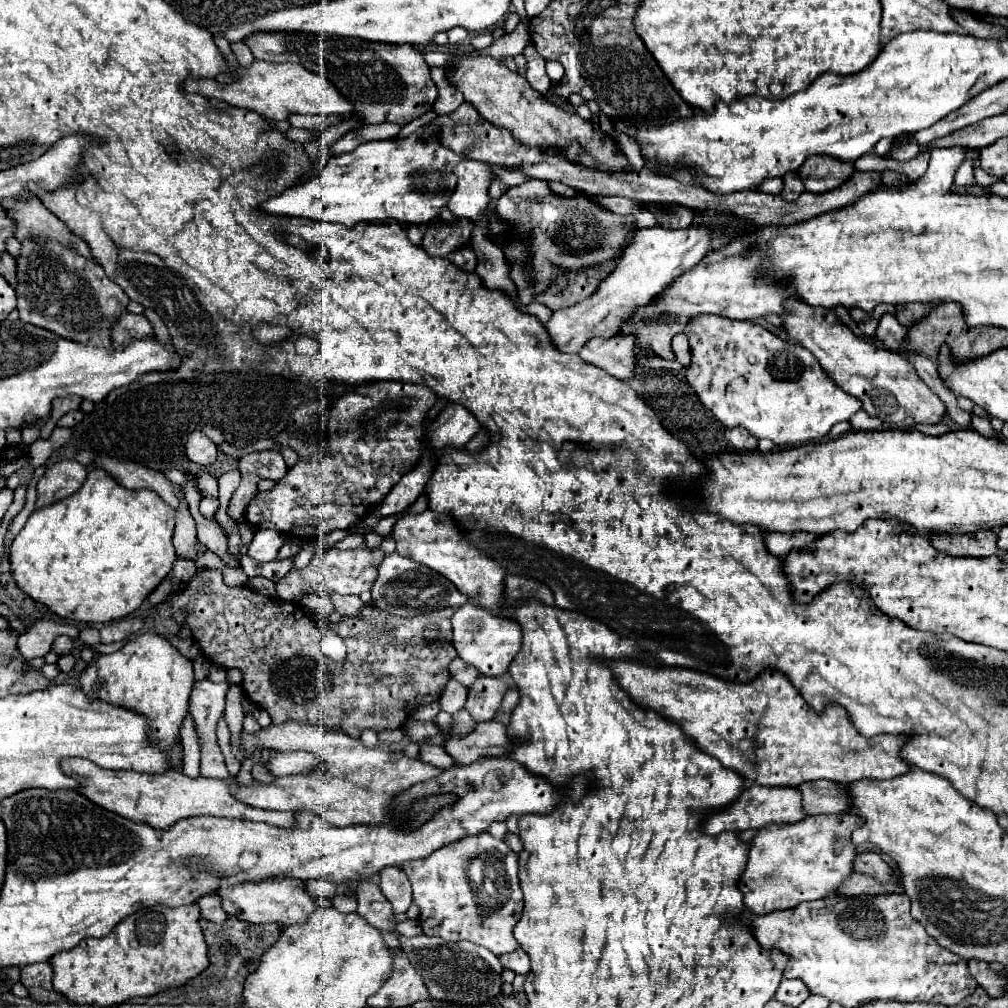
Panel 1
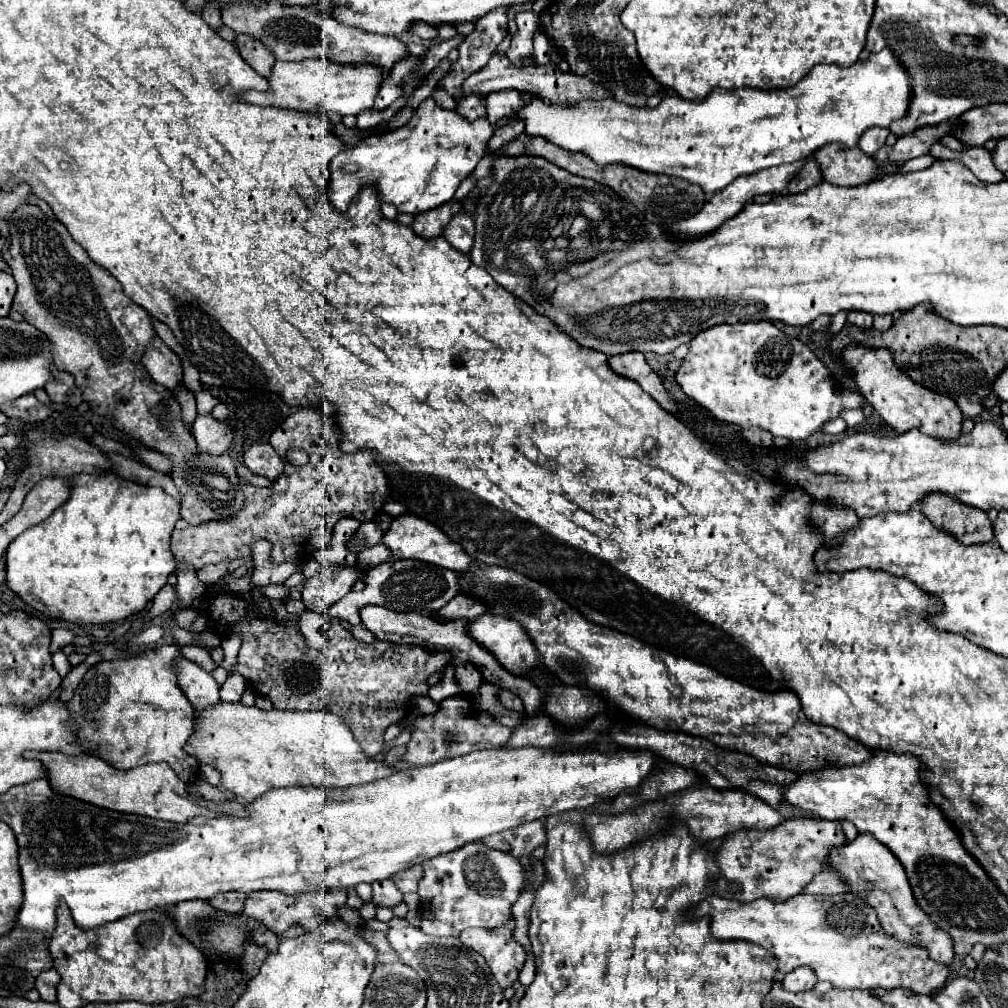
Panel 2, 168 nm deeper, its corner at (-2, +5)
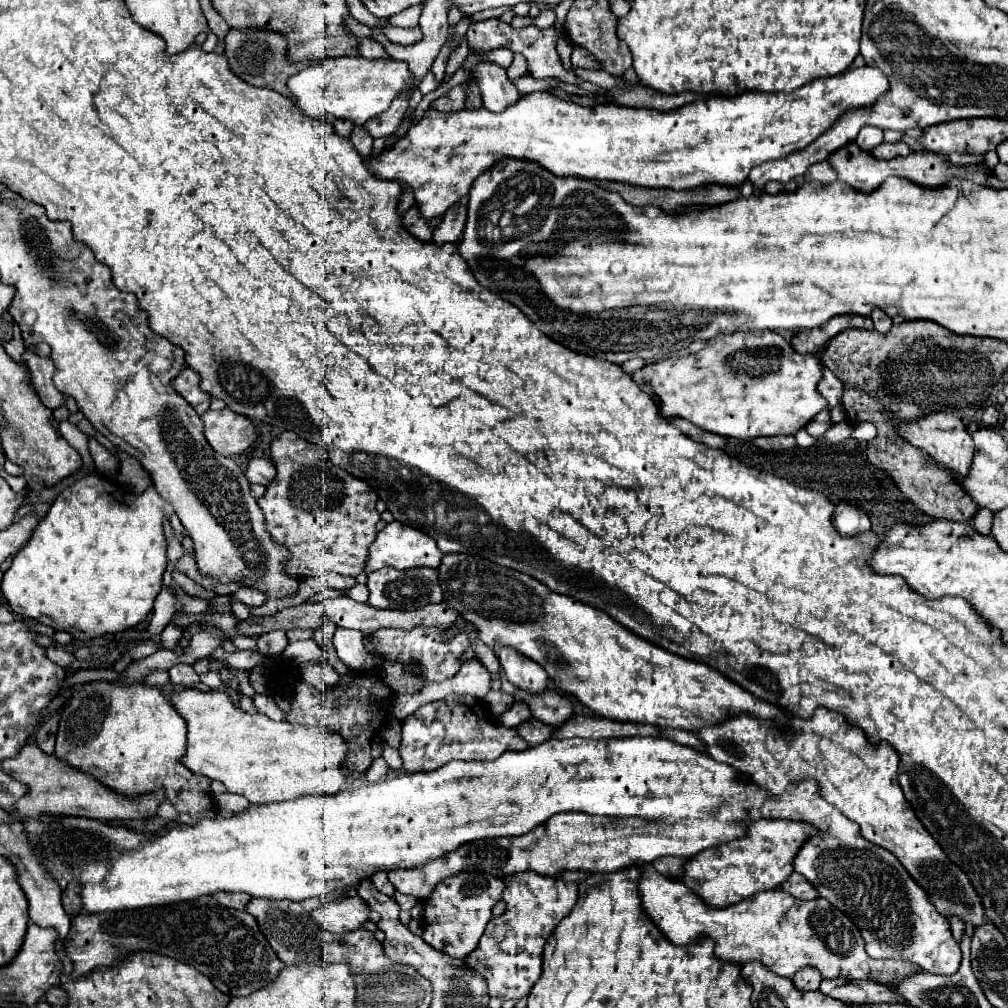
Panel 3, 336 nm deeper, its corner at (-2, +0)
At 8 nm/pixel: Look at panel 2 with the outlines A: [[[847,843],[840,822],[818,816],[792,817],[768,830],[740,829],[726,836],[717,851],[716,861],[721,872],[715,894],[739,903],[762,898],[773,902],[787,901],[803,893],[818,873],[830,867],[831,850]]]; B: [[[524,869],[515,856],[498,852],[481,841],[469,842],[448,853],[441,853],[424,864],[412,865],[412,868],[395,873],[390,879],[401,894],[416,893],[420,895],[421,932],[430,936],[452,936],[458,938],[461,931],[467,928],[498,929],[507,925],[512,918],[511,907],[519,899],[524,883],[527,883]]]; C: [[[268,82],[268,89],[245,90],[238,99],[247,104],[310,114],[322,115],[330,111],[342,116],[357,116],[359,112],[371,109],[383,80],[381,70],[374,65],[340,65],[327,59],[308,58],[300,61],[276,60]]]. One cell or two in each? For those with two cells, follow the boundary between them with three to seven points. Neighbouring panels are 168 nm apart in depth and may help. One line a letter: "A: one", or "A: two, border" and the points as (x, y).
A: one
B: two, border (422, 864), (422, 875), (417, 881), (418, 891)
C: one

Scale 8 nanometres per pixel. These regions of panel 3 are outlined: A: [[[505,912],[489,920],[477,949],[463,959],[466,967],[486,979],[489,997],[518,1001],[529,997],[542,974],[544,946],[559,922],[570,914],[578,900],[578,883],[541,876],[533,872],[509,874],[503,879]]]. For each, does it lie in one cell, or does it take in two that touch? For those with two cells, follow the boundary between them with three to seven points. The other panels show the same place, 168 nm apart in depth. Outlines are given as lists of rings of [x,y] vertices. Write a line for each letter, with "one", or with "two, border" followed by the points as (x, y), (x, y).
A: one

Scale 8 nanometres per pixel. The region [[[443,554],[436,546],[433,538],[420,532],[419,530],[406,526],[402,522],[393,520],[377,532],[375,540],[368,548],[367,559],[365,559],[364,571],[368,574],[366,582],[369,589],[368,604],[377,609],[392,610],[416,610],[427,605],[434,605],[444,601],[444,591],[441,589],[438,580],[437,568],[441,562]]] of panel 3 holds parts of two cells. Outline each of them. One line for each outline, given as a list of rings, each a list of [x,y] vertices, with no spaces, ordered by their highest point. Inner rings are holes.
[[[393,520],[377,532],[375,540],[368,548],[367,559],[365,559],[364,571],[369,575],[374,570],[391,567],[397,570],[409,570],[409,568],[428,567],[437,569],[443,554],[436,546],[433,538],[419,530],[406,526],[402,522]]]
[[[391,567],[374,570],[368,575],[366,582],[369,589],[368,604],[377,609],[416,610],[427,605],[434,605],[444,601],[444,591],[438,580],[437,569],[428,567],[397,570]]]

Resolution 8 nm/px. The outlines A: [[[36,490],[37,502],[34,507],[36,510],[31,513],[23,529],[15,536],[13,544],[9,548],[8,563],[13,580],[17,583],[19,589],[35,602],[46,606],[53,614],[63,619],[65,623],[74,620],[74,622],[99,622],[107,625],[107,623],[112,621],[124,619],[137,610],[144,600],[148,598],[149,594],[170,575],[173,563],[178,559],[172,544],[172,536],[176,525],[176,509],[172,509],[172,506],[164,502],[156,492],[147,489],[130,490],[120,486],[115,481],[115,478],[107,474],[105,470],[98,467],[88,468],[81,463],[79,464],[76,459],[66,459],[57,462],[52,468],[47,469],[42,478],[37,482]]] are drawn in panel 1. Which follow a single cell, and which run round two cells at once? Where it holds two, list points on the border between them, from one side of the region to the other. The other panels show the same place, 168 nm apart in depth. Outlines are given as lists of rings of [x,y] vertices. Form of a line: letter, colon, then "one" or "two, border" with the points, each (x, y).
A: two, border (89, 468), (82, 484), (73, 494), (36, 509)

